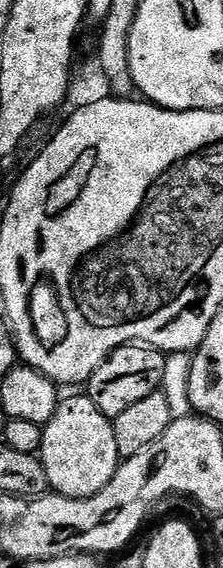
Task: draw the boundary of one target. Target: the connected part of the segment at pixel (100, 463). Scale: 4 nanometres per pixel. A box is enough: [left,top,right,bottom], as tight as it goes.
[40,394,120,499]

